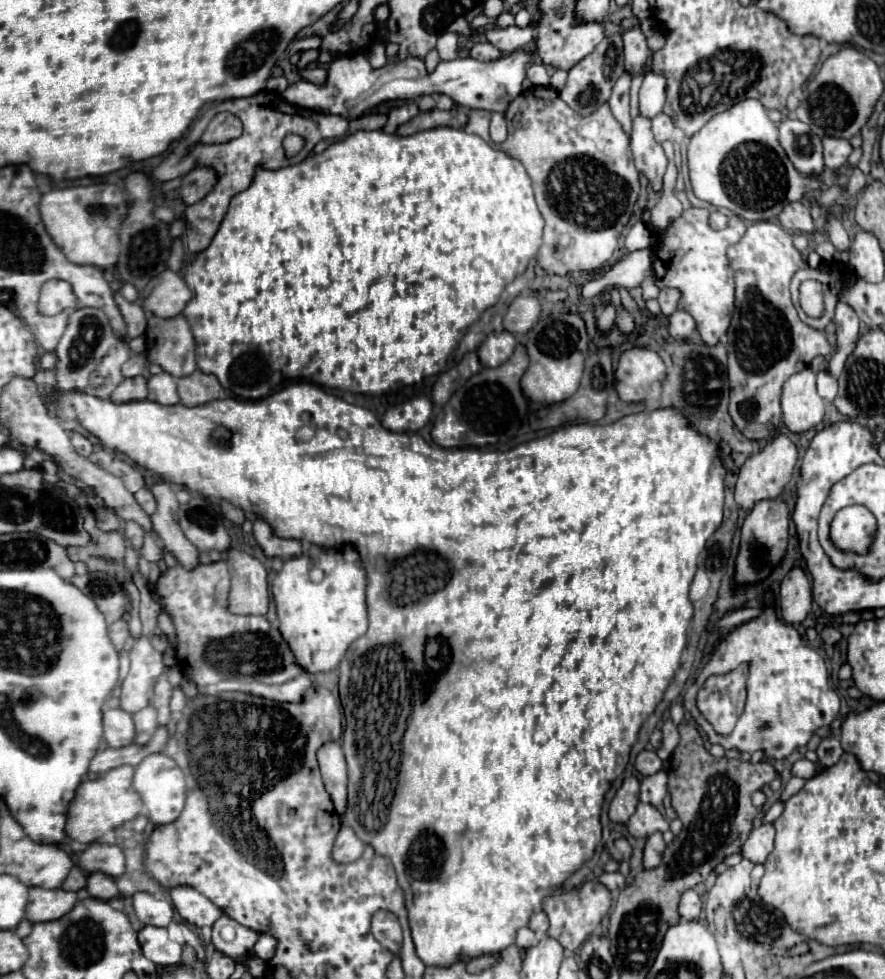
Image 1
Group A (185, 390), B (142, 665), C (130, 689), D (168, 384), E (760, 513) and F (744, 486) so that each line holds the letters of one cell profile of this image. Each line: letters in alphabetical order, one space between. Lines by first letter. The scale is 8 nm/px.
A
B C
D
E
F

